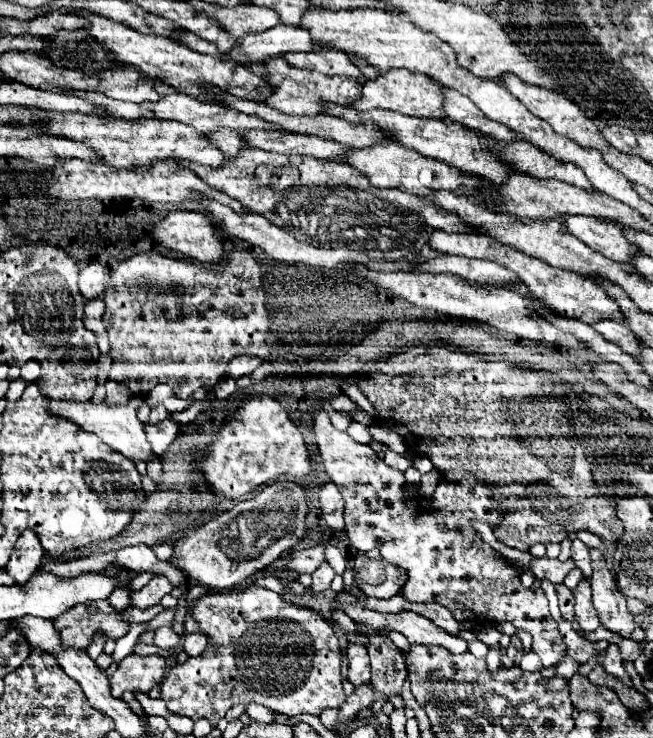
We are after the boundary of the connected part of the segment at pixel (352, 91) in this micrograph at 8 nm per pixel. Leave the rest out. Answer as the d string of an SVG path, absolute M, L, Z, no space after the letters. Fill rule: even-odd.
M283 56L267 60L265 70L269 70L269 74L265 74L265 80L269 82L269 86L273 86L273 94L269 94L269 98L265 98L265 106L279 110L283 114L307 114L307 116L321 114L323 112L321 100L349 106L359 96L359 88L361 88L361 80L357 80L357 78L327 76L327 74L309 72L309 70L297 70L297 68L289 66L289 62L285 62Z

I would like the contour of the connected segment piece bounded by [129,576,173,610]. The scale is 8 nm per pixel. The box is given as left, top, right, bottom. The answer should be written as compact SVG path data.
M155 576L147 586L143 586L141 590L137 592L129 592L129 604L133 608L141 608L141 610L147 610L155 604L159 604L159 600L169 594L173 590L171 582L165 578L165 576Z

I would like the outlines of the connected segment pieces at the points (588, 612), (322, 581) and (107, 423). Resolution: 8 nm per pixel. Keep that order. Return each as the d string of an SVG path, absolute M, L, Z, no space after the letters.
M581 580L579 586L573 590L575 594L575 624L579 626L581 634L589 634L601 626L597 612L593 610L591 604L591 588L587 580Z
M323 562L323 564L313 572L313 584L311 584L311 588L313 588L315 592L327 590L327 588L331 586L333 576L335 576L335 570L331 568L331 564L329 564L329 562Z
M139 396L129 398L129 402L121 404L121 406L91 404L91 402L57 402L57 400L53 400L49 404L49 410L57 416L63 416L63 418L79 424L87 432L95 432L101 438L101 442L105 442L107 446L111 446L119 454L127 456L129 460L141 460L141 462L159 460L161 462L161 456L157 456L151 450L151 444L145 438L145 424L137 418L137 408L141 404L143 404L143 398L139 398Z

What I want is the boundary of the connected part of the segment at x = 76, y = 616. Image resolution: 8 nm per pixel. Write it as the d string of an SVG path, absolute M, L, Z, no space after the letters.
M107 600L77 604L73 610L61 614L61 618L55 618L55 626L67 648L87 648L95 630L107 632L113 640L125 636L129 630L129 624L121 620Z

